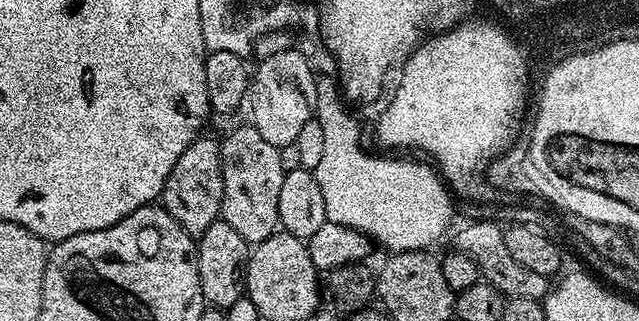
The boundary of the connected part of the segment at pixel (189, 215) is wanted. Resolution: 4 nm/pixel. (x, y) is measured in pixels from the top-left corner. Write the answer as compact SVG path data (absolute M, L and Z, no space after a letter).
M208 134L201 135L182 153L182 158L174 162L174 170L170 170L170 178L166 178L162 193L162 207L171 214L174 222L178 222L193 238L199 237L215 220L221 219L222 206L222 162L220 161L220 140L211 140Z

